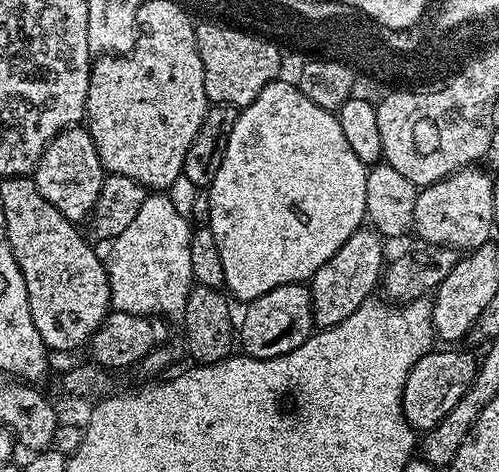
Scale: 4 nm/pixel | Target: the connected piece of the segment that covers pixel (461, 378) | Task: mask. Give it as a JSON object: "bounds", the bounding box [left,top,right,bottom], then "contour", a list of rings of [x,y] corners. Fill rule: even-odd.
{"bounds":[401,349,479,433],"contour":[[[430,349],[411,369],[407,381],[403,385],[403,397],[401,398],[401,408],[405,414],[405,419],[410,428],[417,433],[426,433],[437,427],[457,406],[460,399],[465,396],[469,386],[476,380],[478,375],[479,359],[469,351],[453,351],[457,349],[445,349],[449,351],[437,351]]]}

